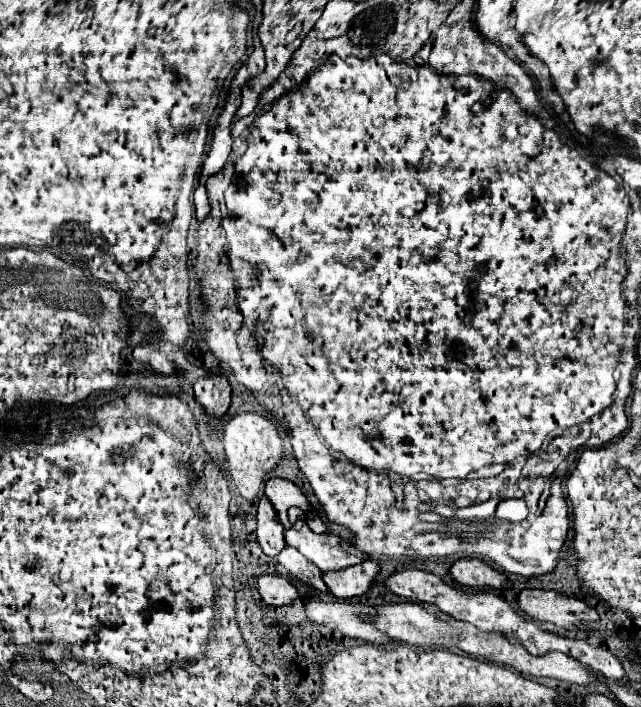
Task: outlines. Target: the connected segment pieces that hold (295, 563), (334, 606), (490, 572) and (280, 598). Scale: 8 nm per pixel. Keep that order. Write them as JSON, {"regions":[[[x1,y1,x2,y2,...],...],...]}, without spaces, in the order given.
{"regions":[[[286,546,278,556,276,560,292,574,296,576,298,580,302,580,304,584,320,590,320,592,328,592,324,580,322,580,322,572,320,568,316,568,306,556,300,556,300,552,296,552,296,548,292,546]],[[310,600,306,602,306,616,312,622,324,624,332,630,342,632,344,636,364,638,376,644,384,644,390,638,384,632,376,632,376,628,364,620,360,620,358,612,372,612,374,606,364,604,360,600,344,600,344,602,322,602,322,600]],[[460,558,450,566,450,576,454,582,468,588,496,588,504,586,506,576,482,560]],[[266,574,258,578,258,592,268,606,284,606,296,600,298,590,286,578,276,574]]]}

